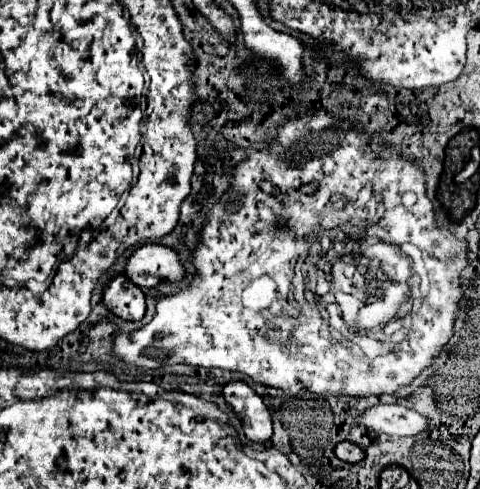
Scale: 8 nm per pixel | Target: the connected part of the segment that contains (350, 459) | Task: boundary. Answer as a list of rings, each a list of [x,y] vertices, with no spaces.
[[[341,441],[341,443],[335,447],[335,455],[337,455],[339,459],[347,461],[347,463],[359,463],[359,461],[365,457],[365,453],[361,451],[361,447],[357,447],[357,445],[351,443],[351,441]]]

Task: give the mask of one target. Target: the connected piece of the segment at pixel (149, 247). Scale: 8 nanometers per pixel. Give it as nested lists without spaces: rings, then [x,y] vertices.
[[[147,243],[129,257],[125,275],[139,287],[155,287],[161,281],[181,283],[185,279],[185,267],[175,249]]]

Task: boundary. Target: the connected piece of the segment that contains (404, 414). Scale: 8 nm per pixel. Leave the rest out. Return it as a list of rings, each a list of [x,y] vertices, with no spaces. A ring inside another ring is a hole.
[[[375,405],[363,411],[363,415],[355,417],[355,425],[363,425],[365,429],[379,431],[393,439],[411,437],[425,431],[429,425],[423,415],[403,405]]]

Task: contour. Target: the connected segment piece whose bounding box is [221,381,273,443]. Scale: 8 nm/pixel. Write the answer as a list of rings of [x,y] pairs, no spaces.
[[[229,381],[221,385],[223,399],[233,407],[237,417],[243,423],[243,433],[247,439],[263,443],[273,433],[271,413],[265,407],[263,399],[243,381]]]

